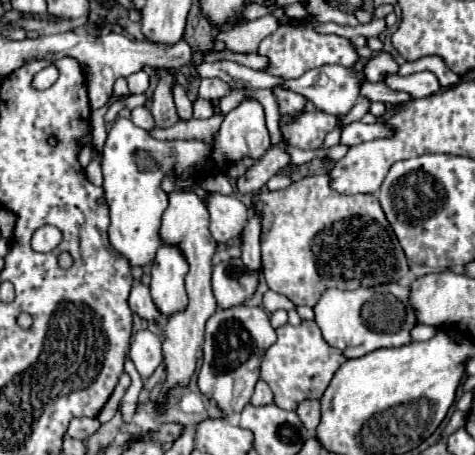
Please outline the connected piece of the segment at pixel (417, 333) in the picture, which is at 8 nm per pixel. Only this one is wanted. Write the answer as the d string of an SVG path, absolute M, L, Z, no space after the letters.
M419 324L411 330L411 338L415 341L426 341L434 337L437 332L436 327Z

